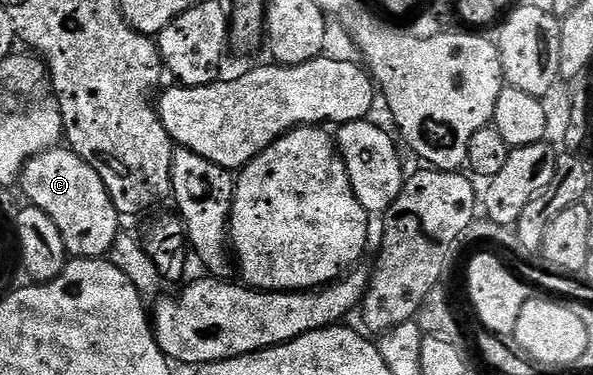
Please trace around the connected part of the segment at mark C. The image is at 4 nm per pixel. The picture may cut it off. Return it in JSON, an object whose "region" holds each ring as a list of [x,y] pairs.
{"region":[[[59,146],[33,155],[24,165],[18,187],[31,206],[46,213],[46,217],[58,225],[64,250],[72,259],[105,258],[122,232],[122,216],[114,201],[110,201],[102,177],[98,177],[91,165],[70,149]]]}

